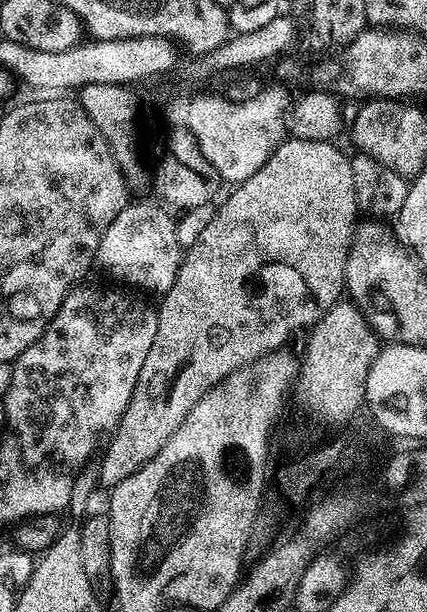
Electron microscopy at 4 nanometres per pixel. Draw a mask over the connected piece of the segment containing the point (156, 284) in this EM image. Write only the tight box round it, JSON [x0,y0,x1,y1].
[95,202,183,294]

